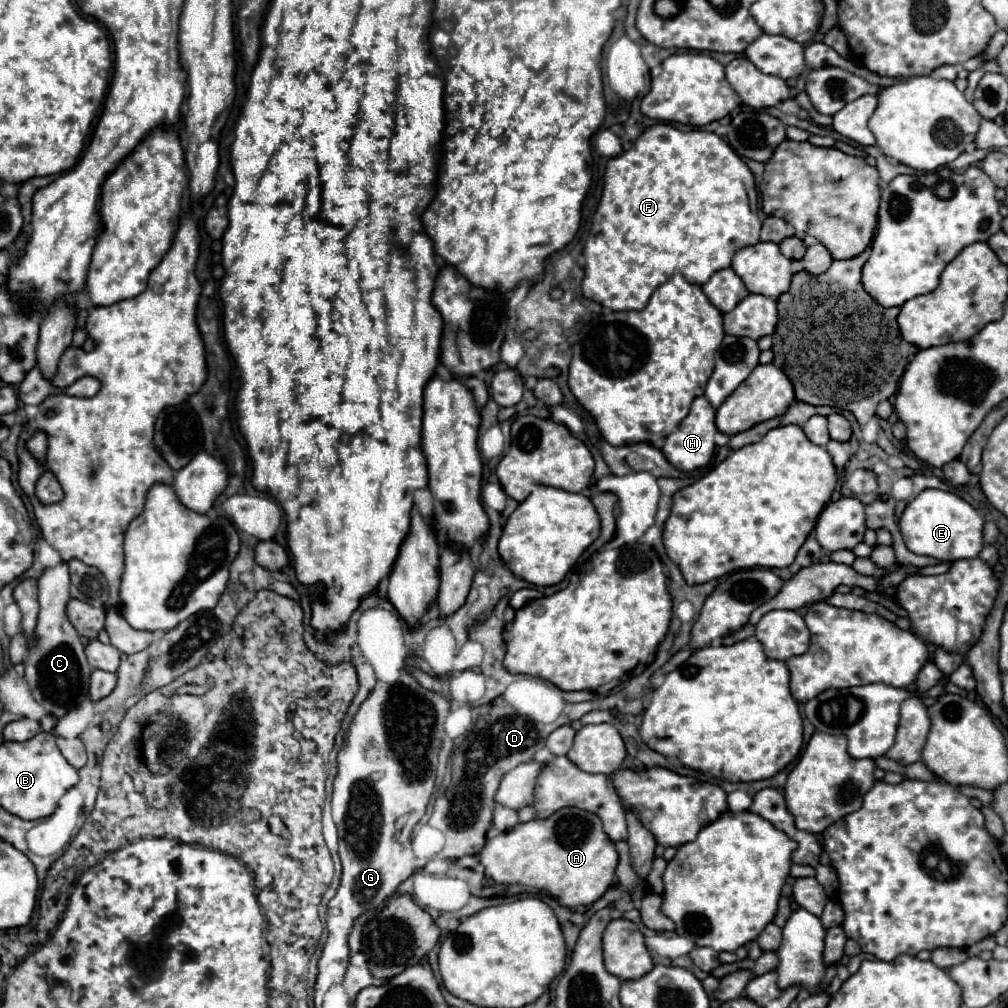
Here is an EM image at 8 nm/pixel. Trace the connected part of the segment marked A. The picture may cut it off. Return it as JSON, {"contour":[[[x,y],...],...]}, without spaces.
{"contour":[[[560,808],[560,812],[552,814],[550,818],[534,818],[530,822],[522,822],[516,828],[488,840],[480,852],[480,864],[484,866],[486,876],[496,884],[520,884],[528,894],[554,896],[562,906],[574,910],[576,906],[590,906],[614,884],[618,852],[614,842],[602,830],[602,820],[594,812],[580,808]]]}

